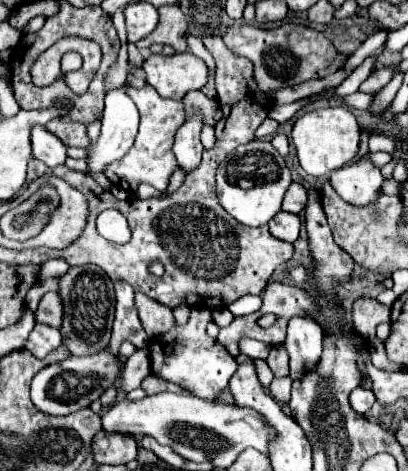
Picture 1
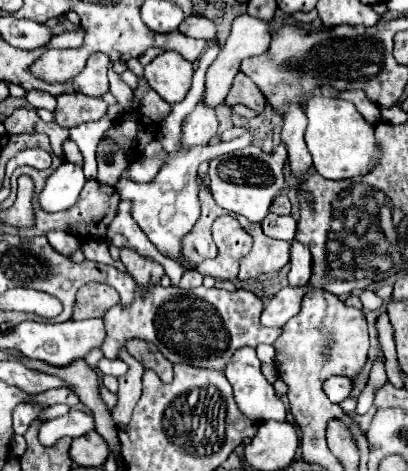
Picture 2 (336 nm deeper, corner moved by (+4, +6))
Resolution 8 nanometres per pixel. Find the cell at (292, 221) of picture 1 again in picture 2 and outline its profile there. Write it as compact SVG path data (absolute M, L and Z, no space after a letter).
M268 214L262 220L262 230L266 236L270 238L278 238L278 240L286 240L292 242L294 240L294 232L296 232L296 220L288 214L288 216L278 216L278 214Z

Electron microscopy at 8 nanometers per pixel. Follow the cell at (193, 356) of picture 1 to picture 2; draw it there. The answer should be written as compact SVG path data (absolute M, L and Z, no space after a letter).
M176 286L148 290L144 296L140 288L136 290L136 300L132 308L122 310L120 306L110 308L104 314L106 324L106 340L102 344L102 352L106 358L118 358L120 350L128 340L148 340L158 346L158 350L172 364L188 364L196 368L224 372L228 360L238 348L258 344L274 344L282 330L266 328L260 324L260 312L264 308L264 300L248 290L226 292L218 288L190 288L182 290Z

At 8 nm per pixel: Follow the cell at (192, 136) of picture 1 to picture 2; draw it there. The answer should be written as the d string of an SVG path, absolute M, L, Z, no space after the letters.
M248 14L238 16L238 18L232 22L230 36L226 38L224 46L220 48L218 58L216 58L216 60L210 64L210 68L206 70L204 106L206 106L206 108L216 108L218 104L222 104L224 98L228 96L230 88L232 88L232 80L234 80L234 76L238 74L240 60L262 54L262 52L268 48L268 44L270 44L270 28L268 28L268 22L264 22L264 20L260 20L260 18L254 18L254 16L248 16Z

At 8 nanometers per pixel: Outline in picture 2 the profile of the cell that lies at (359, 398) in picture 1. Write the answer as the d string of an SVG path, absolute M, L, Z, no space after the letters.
M332 376L332 378L328 378L324 382L324 392L334 404L340 404L352 392L352 378L348 378L348 376Z

